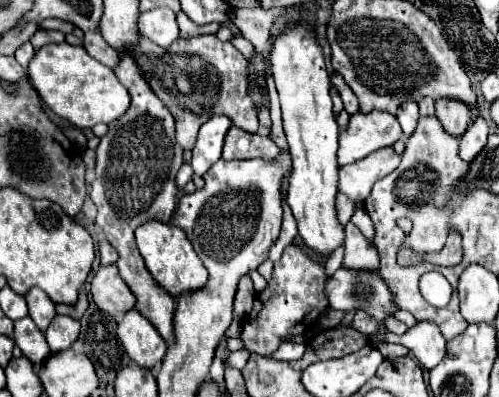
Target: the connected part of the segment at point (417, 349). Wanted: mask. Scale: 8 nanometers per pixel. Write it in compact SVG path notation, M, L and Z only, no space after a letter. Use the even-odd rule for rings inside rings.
M418 322L404 336L388 332L384 336L384 342L398 343L410 348L414 358L426 370L432 370L446 354L446 340L442 338L438 326L432 322Z

